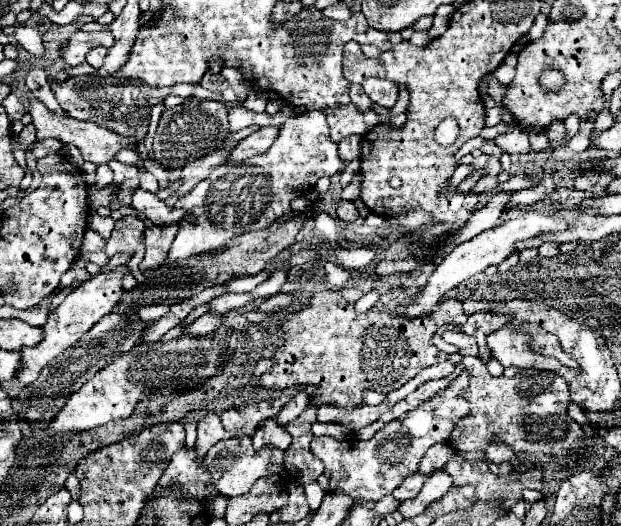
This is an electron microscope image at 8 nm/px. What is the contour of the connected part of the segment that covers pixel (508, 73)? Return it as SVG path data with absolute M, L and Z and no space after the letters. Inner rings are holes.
M505 62L493 72L493 76L501 82L501 84L509 84L511 80L513 80L513 76L515 76L515 68L511 68L511 66L507 66Z

